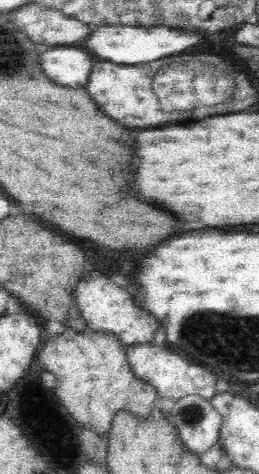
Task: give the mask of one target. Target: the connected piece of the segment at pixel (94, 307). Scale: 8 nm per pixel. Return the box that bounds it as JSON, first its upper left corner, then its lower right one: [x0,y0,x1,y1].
[75,273,159,349]

